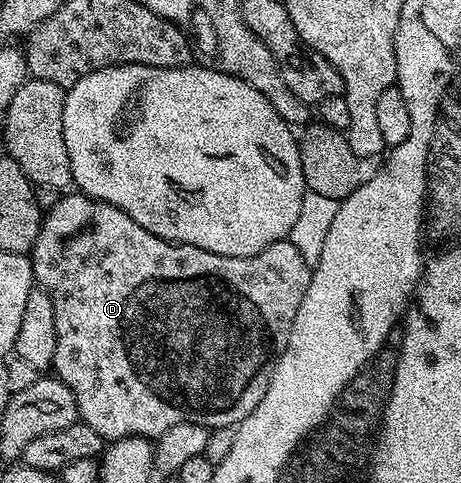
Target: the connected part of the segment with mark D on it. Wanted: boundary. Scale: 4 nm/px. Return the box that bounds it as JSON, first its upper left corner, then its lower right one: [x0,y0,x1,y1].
[30,194,312,441]

